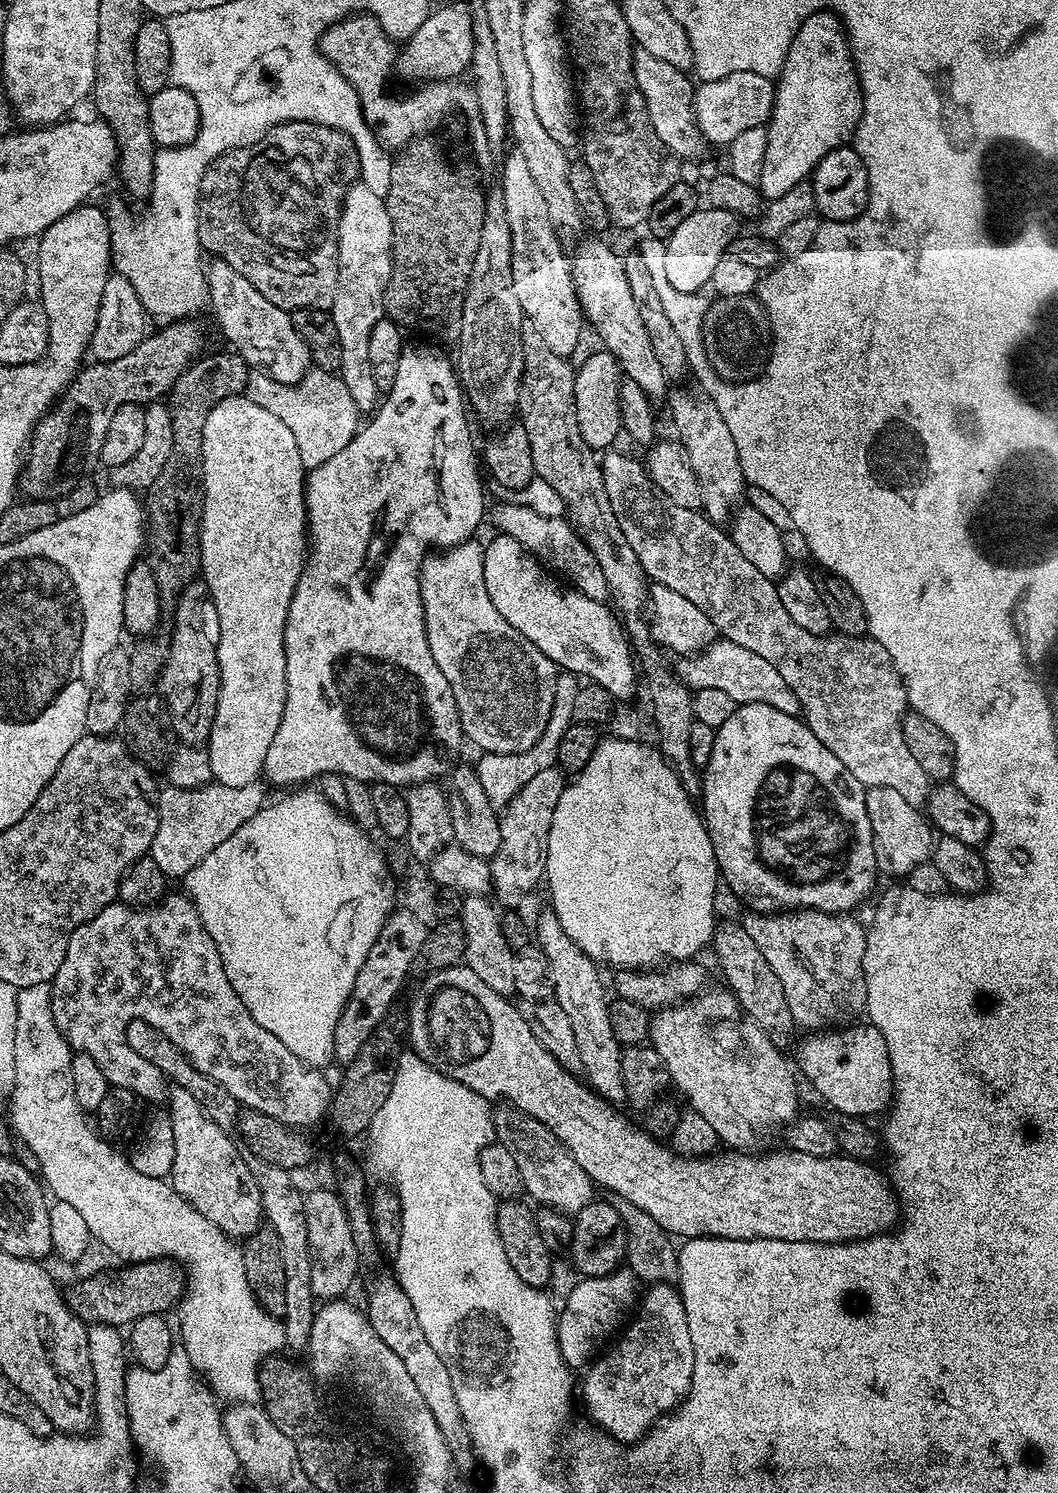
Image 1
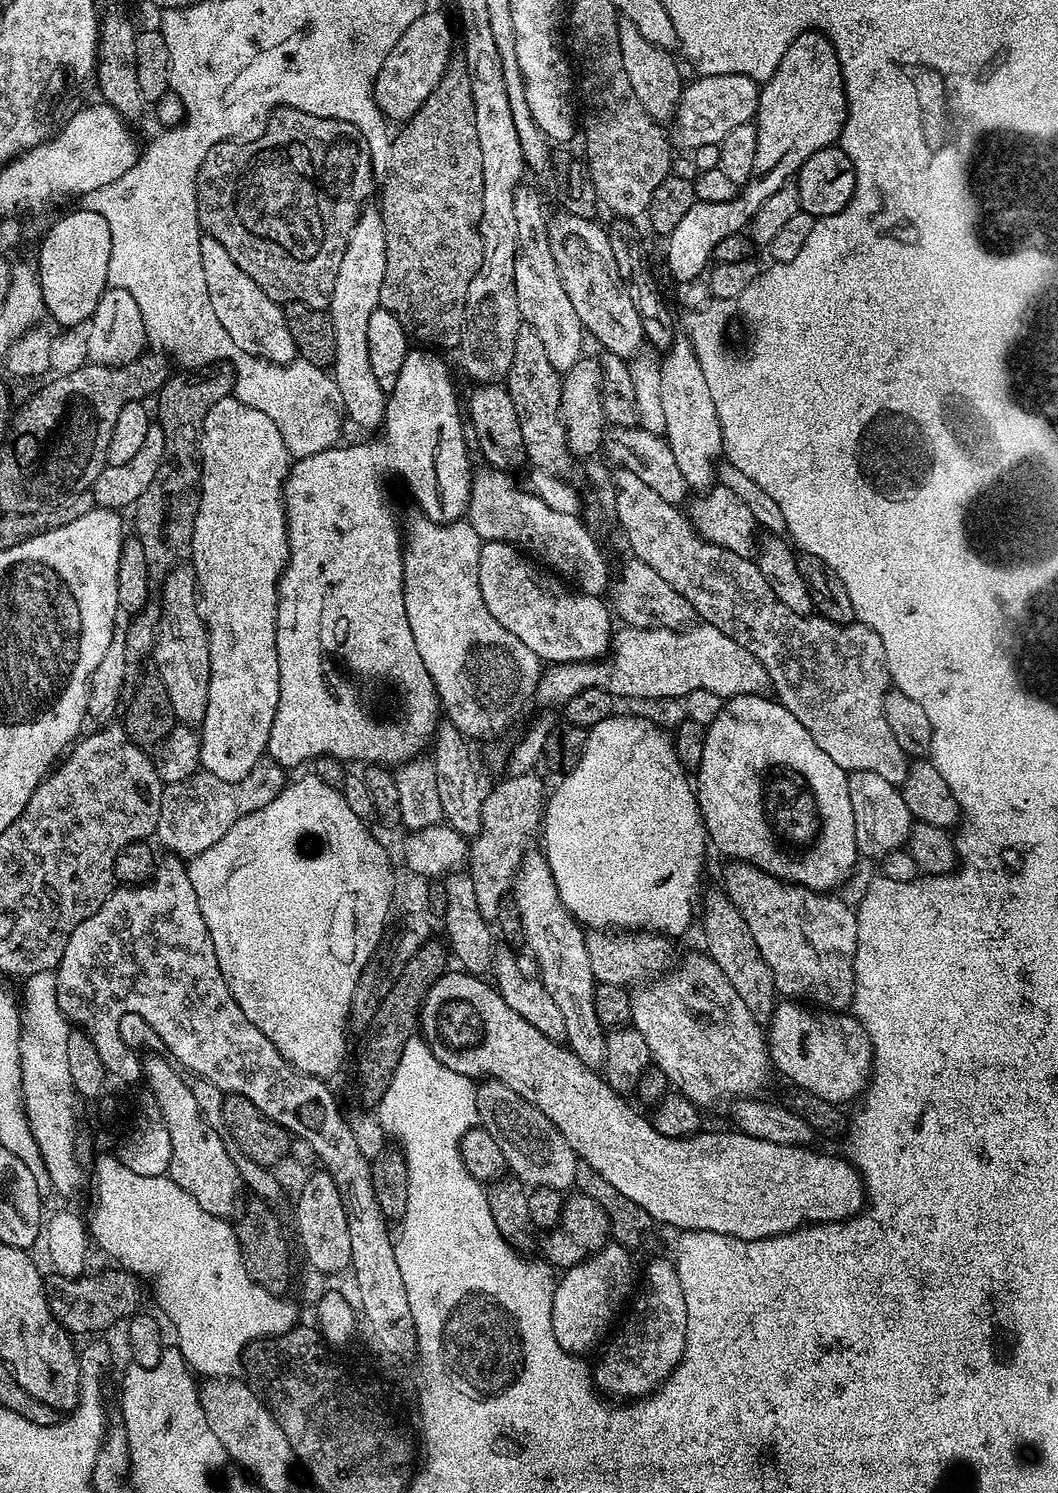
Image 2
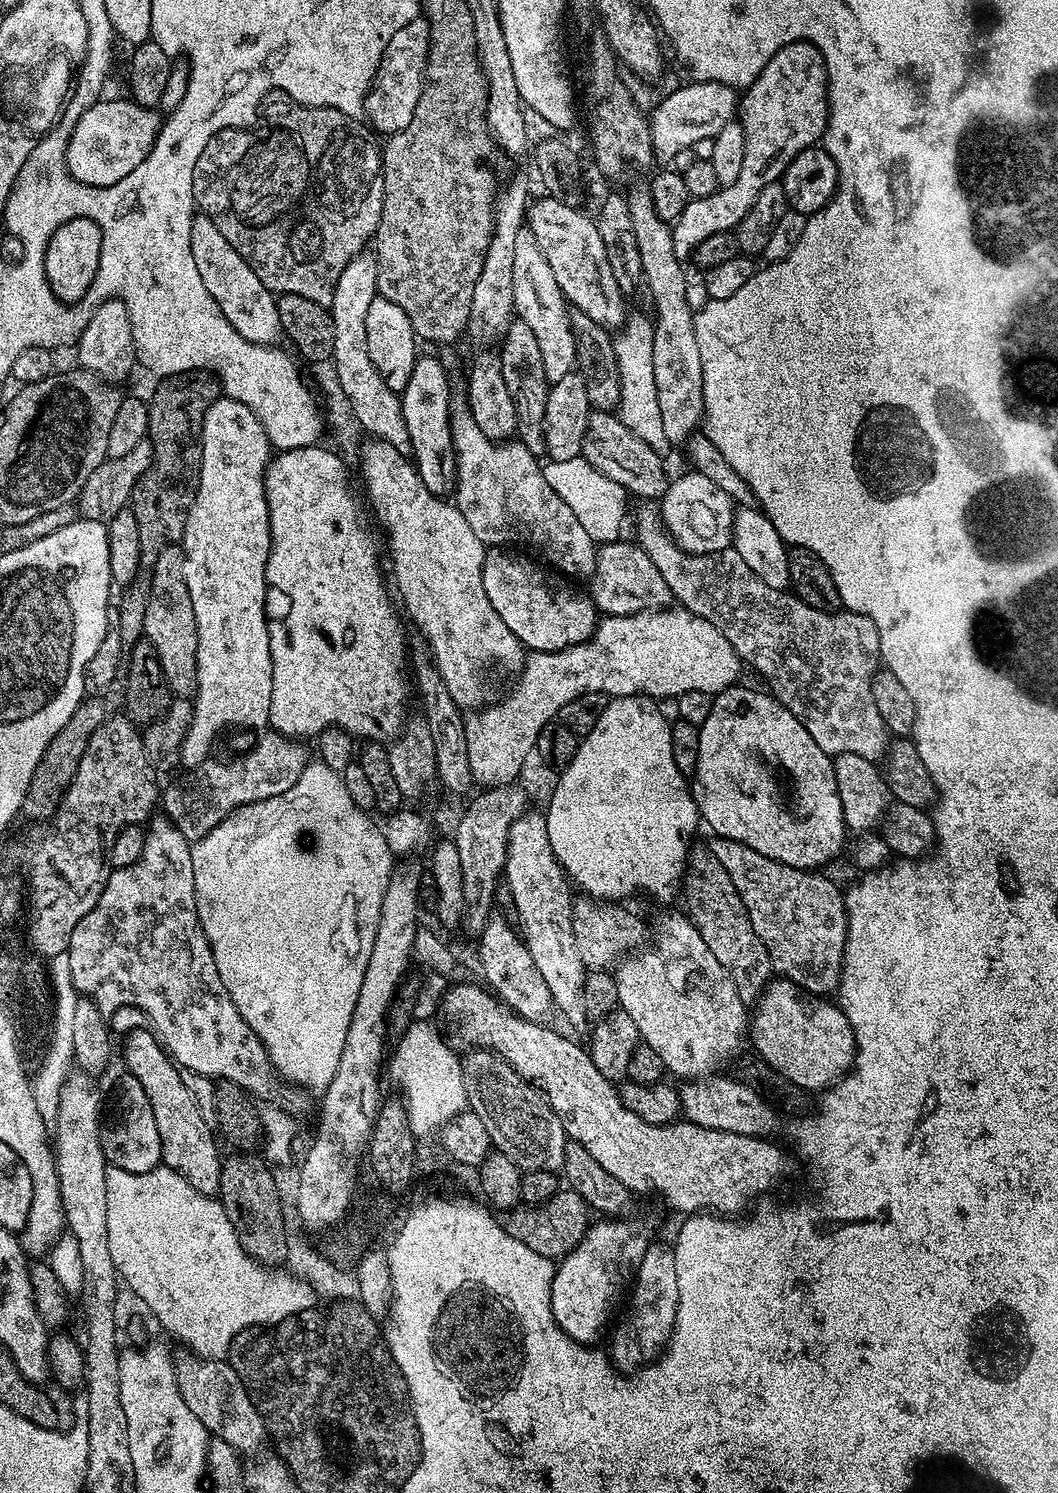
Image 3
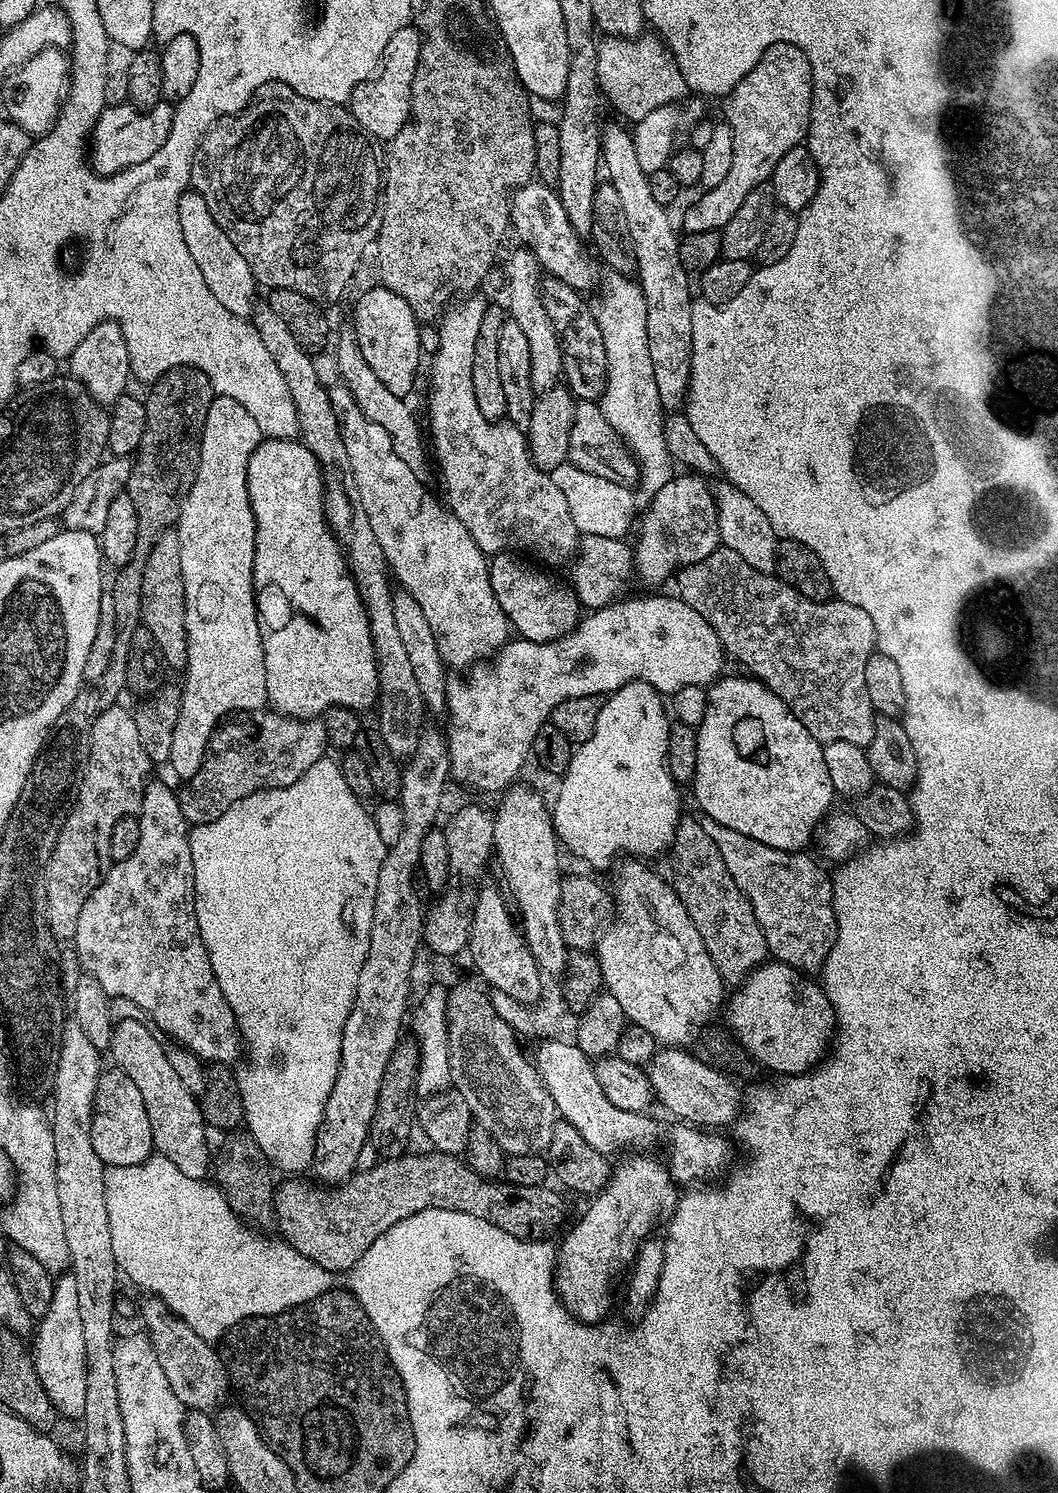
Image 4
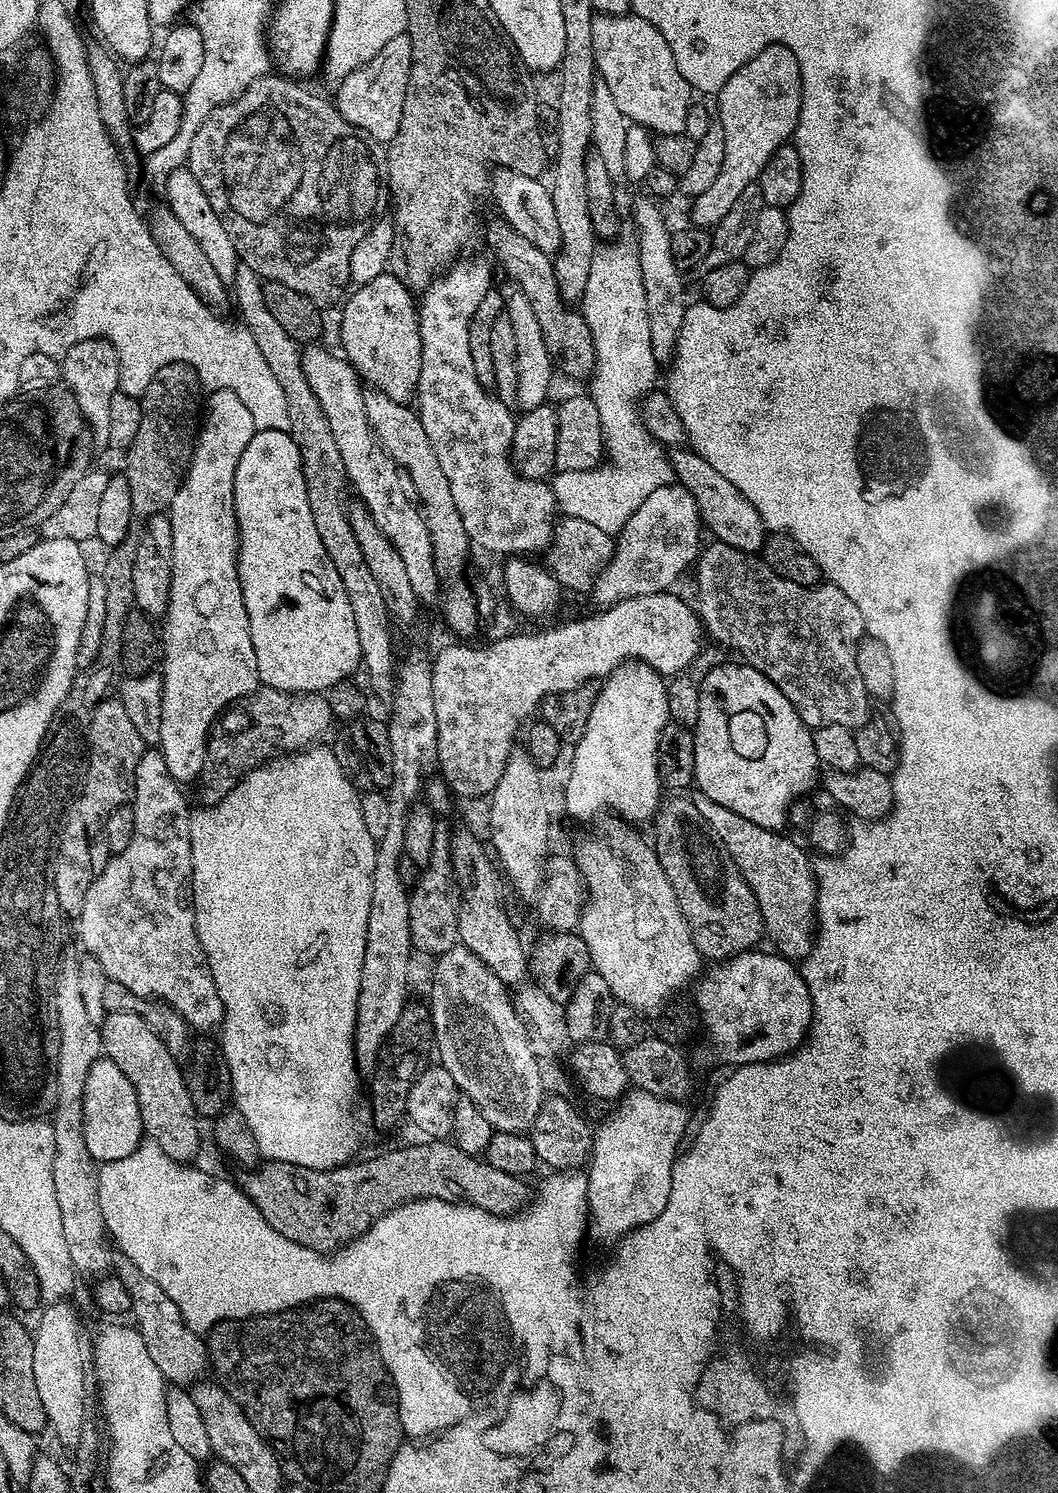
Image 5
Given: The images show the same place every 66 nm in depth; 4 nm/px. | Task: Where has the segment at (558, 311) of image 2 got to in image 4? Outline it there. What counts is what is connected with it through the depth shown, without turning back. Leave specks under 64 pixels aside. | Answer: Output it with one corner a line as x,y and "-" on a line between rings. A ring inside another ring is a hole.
520,246
517,252
508,260
508,312
507,315
522,330
526,330
526,339
530,342
530,362
532,363
532,384
537,393
557,387
561,383
562,350
560,339
556,337
554,326
546,314
544,299
540,297
540,280
536,255
530,249

